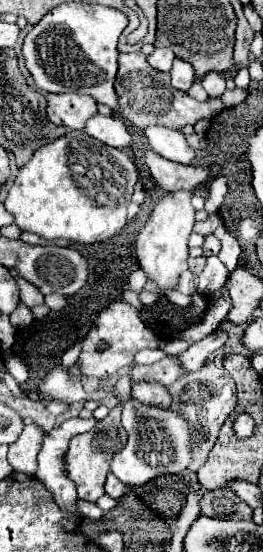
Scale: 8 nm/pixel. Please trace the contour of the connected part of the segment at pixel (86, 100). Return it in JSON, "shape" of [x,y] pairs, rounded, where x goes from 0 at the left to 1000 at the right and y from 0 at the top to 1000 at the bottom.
{"shape":[[[240,168],[240,172],[171,172],[179,179],[179,216],[209,226],[240,226],[270,237],[316,234],[331,216],[369,205],[369,187],[338,172],[308,168]]]}

